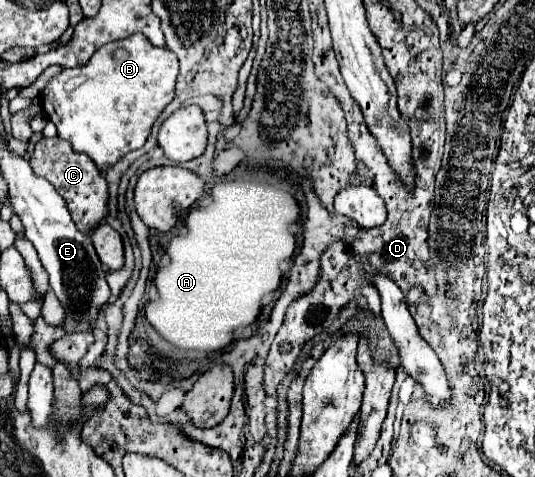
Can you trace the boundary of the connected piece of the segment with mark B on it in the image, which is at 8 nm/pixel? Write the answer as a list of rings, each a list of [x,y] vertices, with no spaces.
[[[134,34],[94,52],[88,64],[62,70],[40,94],[44,114],[56,124],[58,136],[70,140],[76,152],[88,154],[98,168],[118,162],[130,150],[142,148],[154,120],[174,98],[178,58]]]

